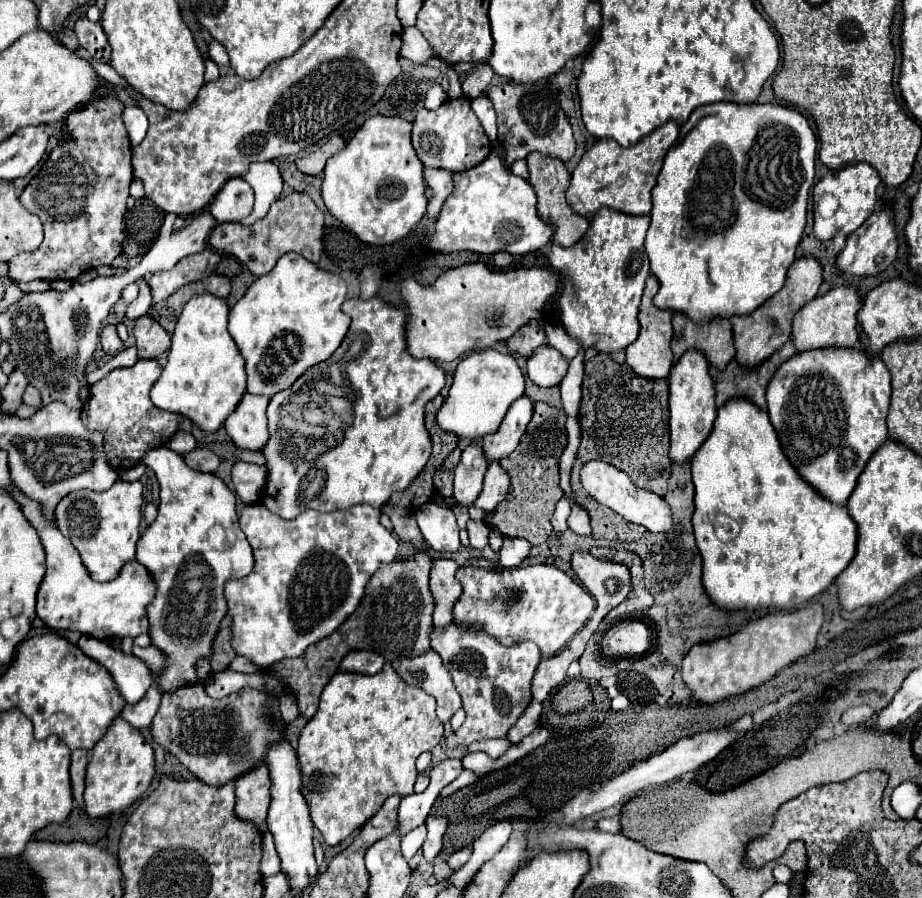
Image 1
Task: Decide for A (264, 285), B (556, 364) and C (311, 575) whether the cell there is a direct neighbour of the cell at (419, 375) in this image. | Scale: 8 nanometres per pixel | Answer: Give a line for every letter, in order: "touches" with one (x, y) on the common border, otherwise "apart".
A: touches (328, 357)
B: apart
C: touches (316, 510)

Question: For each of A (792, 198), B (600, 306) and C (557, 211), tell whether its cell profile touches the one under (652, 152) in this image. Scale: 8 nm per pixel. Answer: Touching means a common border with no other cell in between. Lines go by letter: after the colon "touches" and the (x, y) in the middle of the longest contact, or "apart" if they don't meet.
A: touches (660, 170)
B: touches (619, 211)
C: touches (570, 206)

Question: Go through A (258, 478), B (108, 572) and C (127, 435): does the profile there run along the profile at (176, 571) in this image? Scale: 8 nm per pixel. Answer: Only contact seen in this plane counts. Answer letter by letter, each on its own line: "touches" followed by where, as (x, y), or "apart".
A: touches (234, 491)
B: touches (136, 545)
C: touches (151, 450)

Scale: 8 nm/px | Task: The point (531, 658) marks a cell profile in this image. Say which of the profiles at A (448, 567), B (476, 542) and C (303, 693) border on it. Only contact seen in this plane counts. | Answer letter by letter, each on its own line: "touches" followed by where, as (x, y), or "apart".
A: touches (443, 627)
B: apart
C: touches (429, 638)

